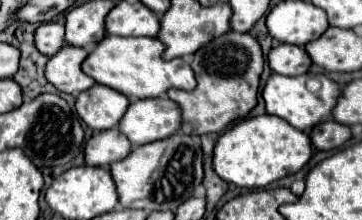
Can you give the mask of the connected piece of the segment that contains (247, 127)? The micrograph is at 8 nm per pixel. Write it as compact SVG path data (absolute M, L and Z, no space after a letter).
M261 115L239 121L217 139L213 153L213 169L227 183L245 189L259 189L281 177L295 175L303 169L311 155L313 145L307 133L291 127L281 117Z

